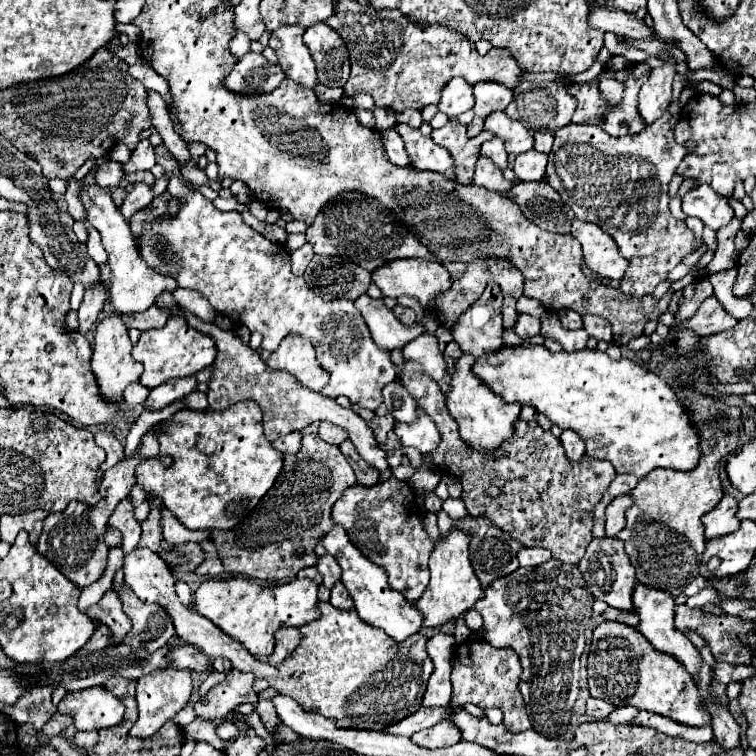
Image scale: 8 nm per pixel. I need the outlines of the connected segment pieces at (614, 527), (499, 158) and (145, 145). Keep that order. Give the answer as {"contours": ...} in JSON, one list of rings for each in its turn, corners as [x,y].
{"contours":[[[[621,495],[607,505],[607,515],[605,515],[607,537],[617,537],[617,533],[625,527],[625,509],[631,505],[633,505],[633,499],[629,495]]],[[[493,137],[491,141],[485,141],[485,143],[481,145],[481,155],[493,159],[493,163],[495,163],[499,169],[505,169],[505,167],[507,167],[507,153],[505,153],[503,141],[501,141],[499,137]]],[[[139,141],[135,151],[131,153],[131,159],[123,167],[127,173],[139,171],[139,169],[151,169],[153,167],[153,145],[149,141]]]]}

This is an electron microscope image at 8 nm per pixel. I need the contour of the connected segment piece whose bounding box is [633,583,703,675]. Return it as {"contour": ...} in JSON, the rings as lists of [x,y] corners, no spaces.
{"contour":[[[637,583],[635,591],[633,591],[633,607],[637,609],[639,619],[641,619],[641,623],[639,623],[641,635],[645,635],[655,649],[677,657],[687,667],[687,671],[693,675],[699,669],[703,659],[701,659],[699,651],[693,647],[693,643],[679,629],[675,629],[675,601],[673,601],[673,597],[669,597],[669,593],[661,593],[661,589],[645,589],[645,585]]]}

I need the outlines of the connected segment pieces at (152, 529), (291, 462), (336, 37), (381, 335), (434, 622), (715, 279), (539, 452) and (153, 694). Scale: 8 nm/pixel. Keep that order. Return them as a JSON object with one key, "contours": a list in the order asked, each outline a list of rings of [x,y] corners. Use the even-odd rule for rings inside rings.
{"contours":[[[[153,499],[149,517],[141,523],[143,533],[141,533],[141,541],[139,541],[141,547],[149,547],[155,553],[163,553],[165,551],[163,545],[161,545],[163,533],[161,533],[161,527],[159,527],[159,507],[161,507],[161,501]]],[[[303,435],[301,449],[293,457],[285,457],[283,469],[279,477],[275,479],[273,487],[265,493],[265,497],[257,503],[257,507],[231,531],[211,531],[211,539],[217,547],[219,559],[223,561],[227,575],[245,575],[251,579],[283,579],[283,577],[295,577],[303,567],[311,567],[317,563],[317,555],[313,553],[313,547],[321,541],[325,533],[333,529],[331,519],[331,507],[333,503],[343,495],[347,487],[355,485],[355,473],[339,447],[333,447],[325,443],[319,435]],[[297,549],[307,549],[303,557],[293,555]]],[[[321,23],[307,29],[303,41],[317,65],[319,83],[325,87],[343,87],[349,79],[349,53],[341,35],[327,23]]],[[[367,293],[355,301],[355,307],[361,311],[371,331],[371,337],[379,345],[379,349],[385,349],[385,351],[403,349],[409,341],[413,341],[423,333],[423,327],[419,323],[403,325],[393,315],[393,311],[385,307],[381,299],[373,299]]],[[[453,527],[447,535],[441,535],[435,541],[435,549],[429,557],[429,569],[429,585],[421,599],[415,603],[417,611],[423,615],[423,627],[437,627],[447,621],[455,621],[481,597],[481,583],[477,581],[469,561],[469,533],[461,533],[461,529]]],[[[735,267],[709,275],[709,281],[711,281],[713,289],[715,289],[715,295],[733,295],[731,289],[733,289],[735,277],[737,277],[737,269]]],[[[405,363],[401,383],[409,395],[415,397],[417,405],[437,423],[441,443],[433,451],[433,461],[437,467],[439,461],[443,461],[443,467],[461,479],[461,499],[469,515],[489,517],[495,527],[505,529],[525,547],[545,547],[553,553],[553,559],[579,563],[593,539],[593,507],[615,479],[613,465],[587,457],[583,457],[581,463],[567,461],[561,441],[555,439],[551,431],[543,431],[535,421],[517,421],[515,435],[493,453],[471,451],[469,445],[461,441],[457,423],[449,417],[439,385],[421,373],[419,365]]],[[[157,669],[151,675],[145,675],[137,681],[137,703],[139,703],[139,719],[137,723],[131,727],[129,735],[131,737],[151,737],[153,733],[157,733],[175,713],[179,713],[191,695],[191,671],[189,669]]]]}

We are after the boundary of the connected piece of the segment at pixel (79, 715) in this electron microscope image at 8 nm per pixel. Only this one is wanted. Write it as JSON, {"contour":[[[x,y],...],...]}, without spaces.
{"contour":[[[103,687],[69,693],[59,703],[59,713],[69,715],[79,731],[99,731],[117,725],[123,719],[125,705]]]}

